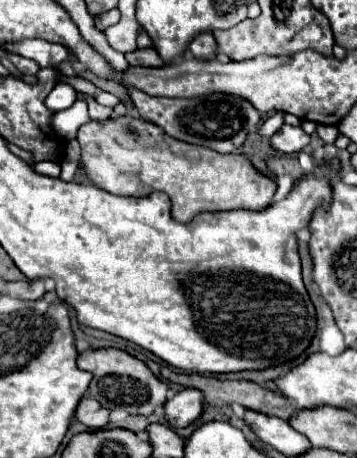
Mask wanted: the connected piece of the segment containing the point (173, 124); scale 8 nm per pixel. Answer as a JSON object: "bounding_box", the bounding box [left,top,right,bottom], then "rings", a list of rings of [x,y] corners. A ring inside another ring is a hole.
{"bounding_box":[125,85,261,153],"rings":[[[125,85],[125,89],[129,91],[129,97],[135,103],[141,117],[145,117],[151,123],[157,123],[173,139],[181,139],[193,145],[203,145],[215,149],[217,153],[235,153],[237,147],[241,147],[243,141],[247,139],[249,131],[255,129],[257,123],[261,121],[261,113],[247,99],[233,101],[231,95],[221,95],[221,93],[205,95],[201,107],[201,97],[169,99],[169,97],[151,97],[131,85]]]}

